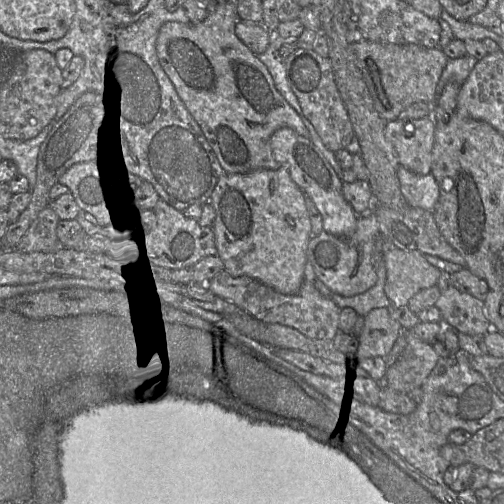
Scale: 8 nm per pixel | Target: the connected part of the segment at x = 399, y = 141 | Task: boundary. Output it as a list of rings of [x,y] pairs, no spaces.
[[[432,116],[387,121],[385,136],[396,150],[401,166],[418,175],[431,173],[435,126]]]

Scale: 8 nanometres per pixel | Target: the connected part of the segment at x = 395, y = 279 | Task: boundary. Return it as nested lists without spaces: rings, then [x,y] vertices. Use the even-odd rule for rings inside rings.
[[[389,244],[385,247],[385,263],[385,292],[392,308],[408,307],[416,294],[435,286],[442,274],[419,251],[404,251]]]

